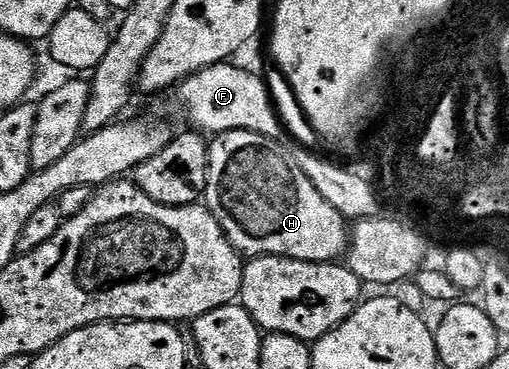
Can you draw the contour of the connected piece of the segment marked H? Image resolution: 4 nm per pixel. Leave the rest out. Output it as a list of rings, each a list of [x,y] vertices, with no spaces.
[[[238,129],[212,141],[205,204],[240,255],[335,263],[346,254],[348,222],[321,199],[282,140]]]

